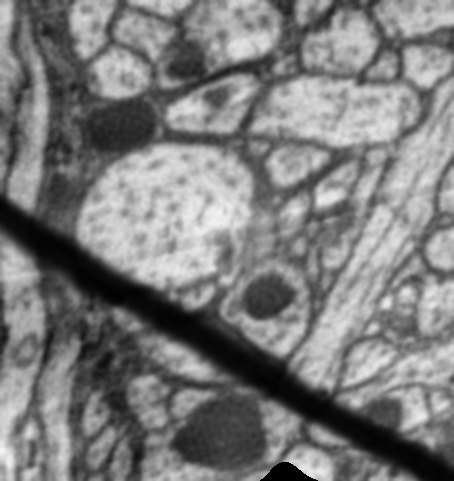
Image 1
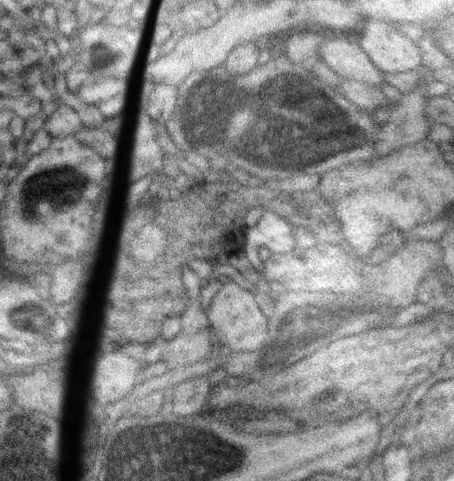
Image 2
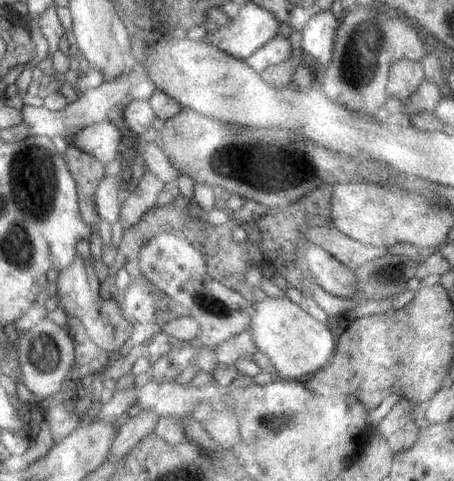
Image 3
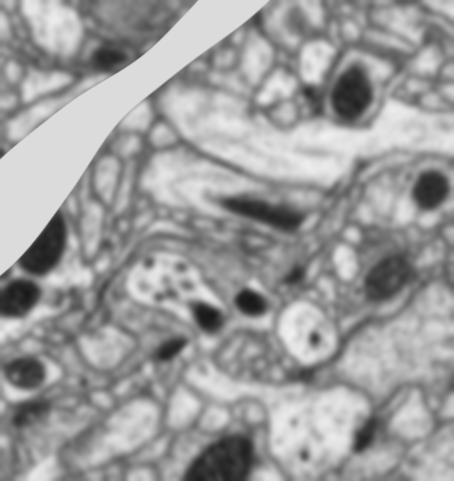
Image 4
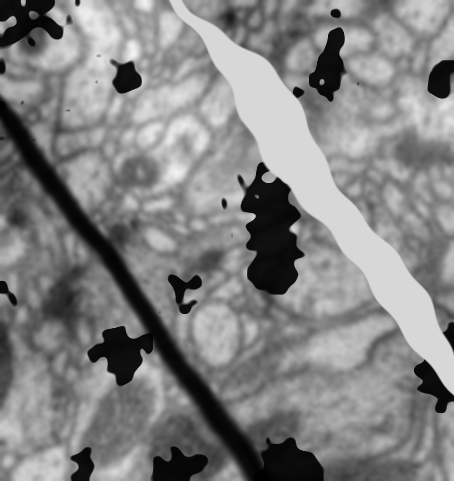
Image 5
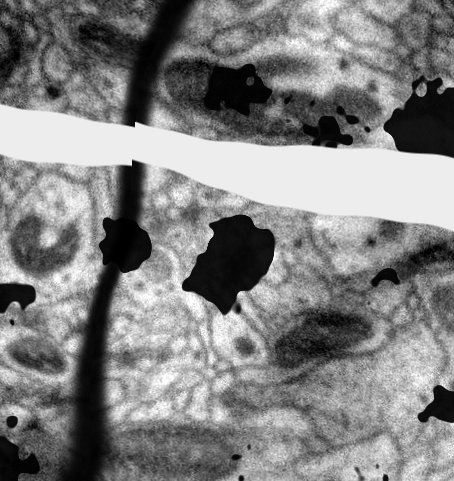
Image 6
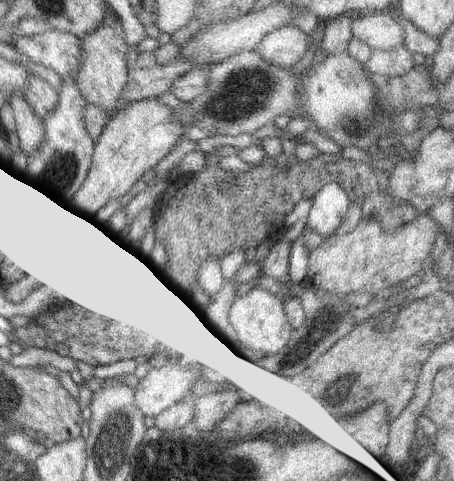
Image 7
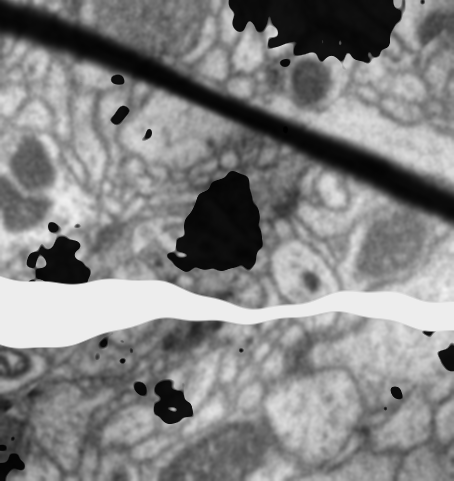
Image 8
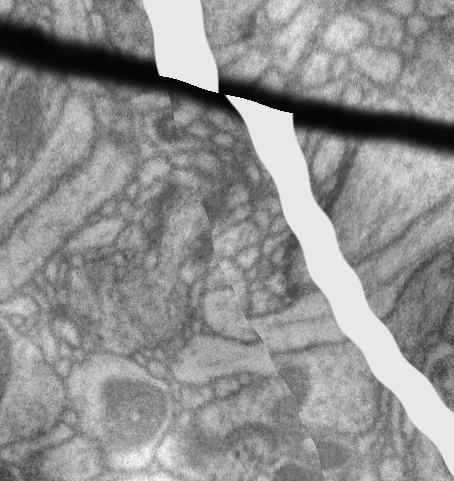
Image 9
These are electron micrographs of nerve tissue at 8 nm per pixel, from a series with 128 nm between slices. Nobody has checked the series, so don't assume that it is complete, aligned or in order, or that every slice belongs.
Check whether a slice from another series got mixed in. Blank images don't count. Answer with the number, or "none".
1

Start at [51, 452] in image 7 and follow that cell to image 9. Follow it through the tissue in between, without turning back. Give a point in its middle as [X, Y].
[77, 462]

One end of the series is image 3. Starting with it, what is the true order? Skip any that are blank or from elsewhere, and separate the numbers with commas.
3, 4, 8, 6, 2, 7, 5, 9

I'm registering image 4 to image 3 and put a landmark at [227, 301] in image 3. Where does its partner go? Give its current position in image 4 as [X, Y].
[264, 303]

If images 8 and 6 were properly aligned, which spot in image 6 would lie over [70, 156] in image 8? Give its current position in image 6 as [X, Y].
[102, 208]

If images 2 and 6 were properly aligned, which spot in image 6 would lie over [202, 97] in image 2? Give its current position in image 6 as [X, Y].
[186, 75]

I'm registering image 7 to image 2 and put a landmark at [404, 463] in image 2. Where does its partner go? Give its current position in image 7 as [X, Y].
[422, 440]

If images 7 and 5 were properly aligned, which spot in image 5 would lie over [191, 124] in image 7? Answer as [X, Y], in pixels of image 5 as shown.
[134, 180]

